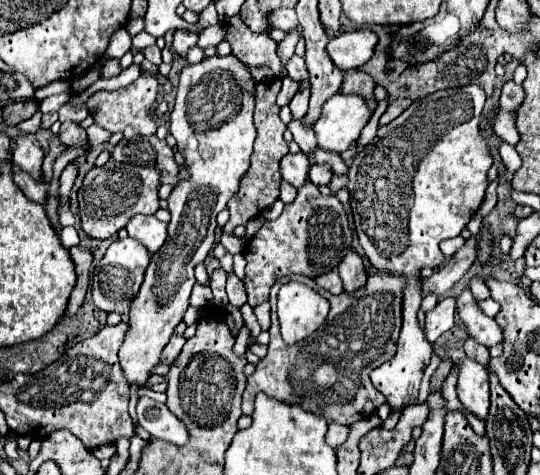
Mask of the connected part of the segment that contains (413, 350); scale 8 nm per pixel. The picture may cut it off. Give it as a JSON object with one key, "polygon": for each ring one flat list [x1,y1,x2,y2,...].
{"polygon":[[409,283,409,289,405,289,405,299,403,299,403,329,397,341,397,353,391,361,375,367,371,371,371,383,375,385,377,391,381,391,387,399,387,405,391,411,403,411,405,407,413,405,419,397,419,385,423,379,423,371,429,365,429,359,433,355,433,347,423,335,423,329,417,323,417,311,421,305,421,291,417,291,417,285]]}

